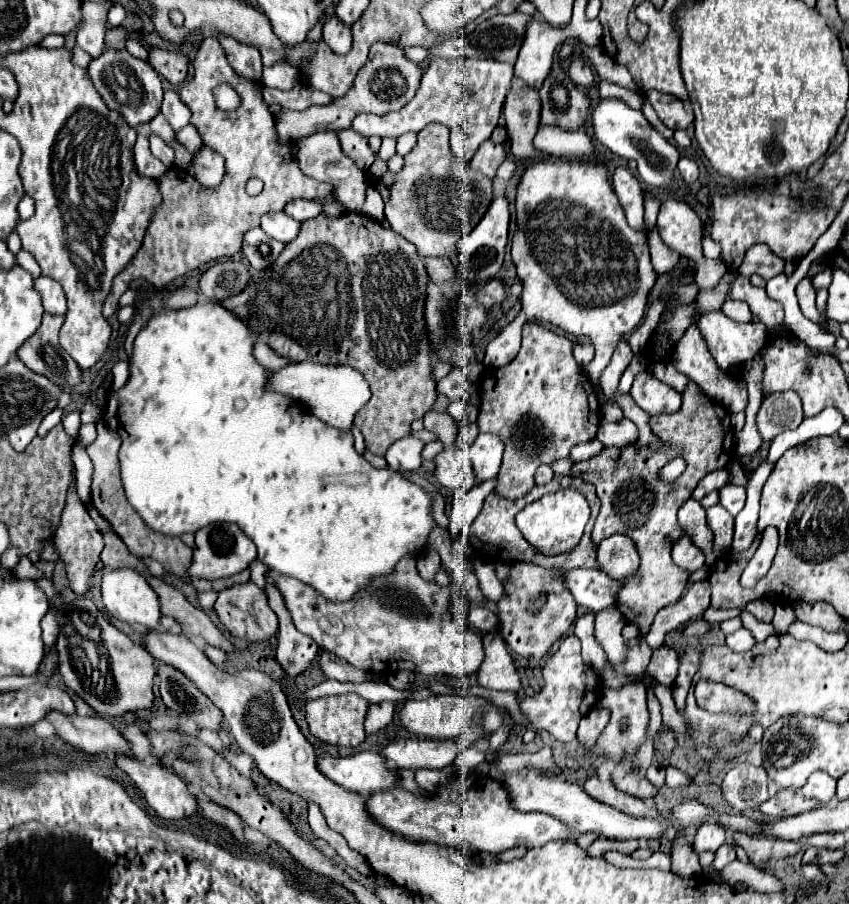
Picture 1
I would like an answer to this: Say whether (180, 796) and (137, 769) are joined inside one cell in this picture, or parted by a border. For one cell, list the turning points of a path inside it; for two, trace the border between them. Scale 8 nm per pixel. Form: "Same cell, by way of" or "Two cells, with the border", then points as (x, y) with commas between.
Same cell, by way of (158, 781)

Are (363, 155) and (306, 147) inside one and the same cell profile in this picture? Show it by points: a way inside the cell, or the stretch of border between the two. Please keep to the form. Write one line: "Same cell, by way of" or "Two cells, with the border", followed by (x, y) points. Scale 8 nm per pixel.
Two cells, with the border (336, 131), (343, 152), (349, 158), (351, 158), (351, 160), (353, 160), (353, 162), (355, 162), (355, 164), (361, 170), (367, 172)

